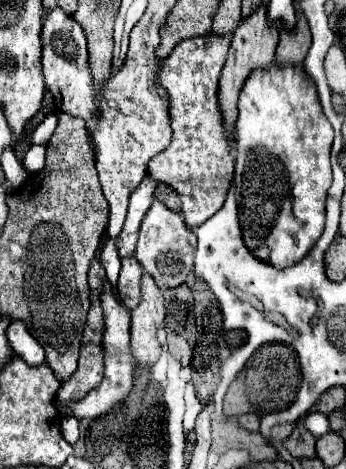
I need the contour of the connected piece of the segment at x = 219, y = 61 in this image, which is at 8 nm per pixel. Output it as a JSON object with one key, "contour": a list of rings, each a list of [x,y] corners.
{"contour":[[[205,34],[181,40],[175,50],[163,60],[159,82],[165,84],[171,104],[173,138],[167,150],[149,160],[149,176],[171,186],[181,198],[181,214],[189,228],[203,224],[225,202],[233,180],[235,154],[225,136],[221,112],[217,108],[217,88],[231,36]]]}

